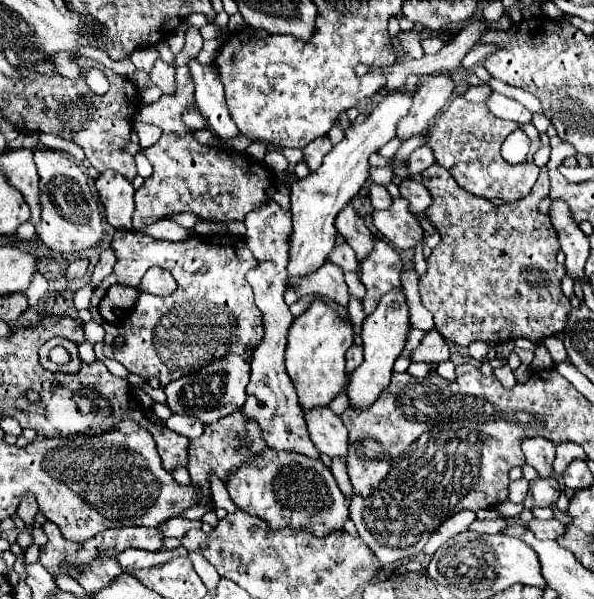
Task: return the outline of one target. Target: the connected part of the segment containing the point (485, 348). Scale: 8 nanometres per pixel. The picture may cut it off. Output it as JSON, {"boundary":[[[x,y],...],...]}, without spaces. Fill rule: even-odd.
{"boundary":[[[475,341],[468,346],[469,354],[477,359],[482,360],[486,357],[488,351],[496,346],[493,342]]]}

